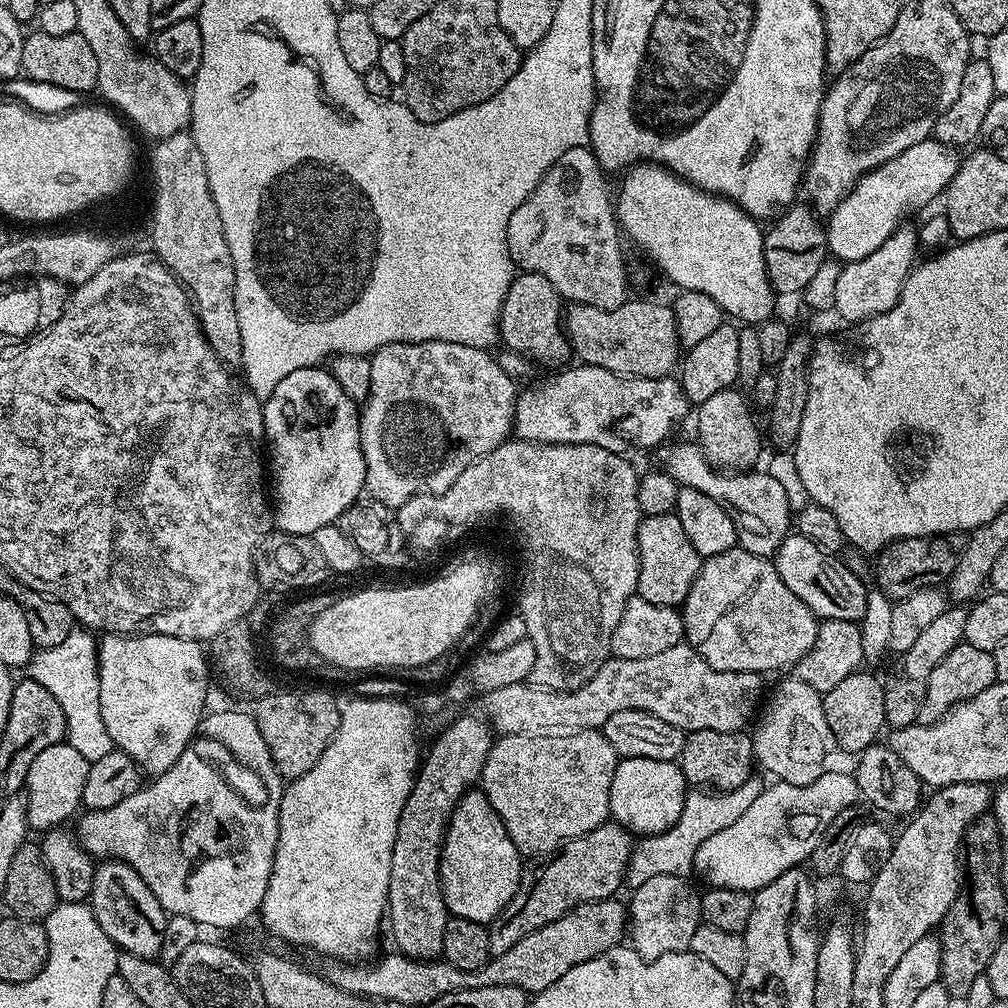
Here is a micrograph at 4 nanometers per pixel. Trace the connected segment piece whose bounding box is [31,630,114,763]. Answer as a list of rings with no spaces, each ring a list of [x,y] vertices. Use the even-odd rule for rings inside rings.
[[[74,630],[63,642],[58,642],[58,646],[54,646],[56,652],[50,651],[49,648],[48,656],[41,656],[38,651],[36,652],[40,658],[40,672],[31,675],[31,679],[45,686],[57,699],[67,722],[67,741],[89,763],[97,761],[114,748],[101,716],[101,680],[97,645],[97,637],[91,631]]]

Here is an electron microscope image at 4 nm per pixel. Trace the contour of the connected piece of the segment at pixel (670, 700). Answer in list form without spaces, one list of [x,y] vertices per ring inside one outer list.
[[[687,642],[670,646],[670,650],[662,650],[662,654],[650,654],[650,658],[608,658],[595,671],[585,679],[581,688],[575,688],[573,692],[554,692],[531,682],[502,686],[502,690],[494,690],[483,697],[484,708],[488,711],[486,719],[500,736],[567,734],[603,729],[604,723],[613,714],[618,714],[618,710],[642,710],[654,714],[654,718],[662,718],[662,722],[678,726],[685,734],[698,730],[738,732],[749,727],[762,704],[761,673],[714,670],[714,666],[703,660]]]

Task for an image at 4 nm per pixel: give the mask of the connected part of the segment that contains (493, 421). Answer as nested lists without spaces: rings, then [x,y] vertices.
[[[427,340],[426,342],[394,342],[382,346],[370,357],[370,394],[363,401],[360,413],[360,441],[362,442],[362,454],[366,462],[366,478],[364,486],[367,495],[373,500],[388,505],[389,508],[399,509],[410,498],[427,494],[439,494],[445,492],[449,486],[466,470],[466,466],[480,456],[490,454],[498,445],[513,435],[512,415],[516,409],[516,397],[518,395],[517,381],[502,370],[499,359],[491,351],[475,348],[474,346],[462,346],[458,342],[442,342],[441,340]]]

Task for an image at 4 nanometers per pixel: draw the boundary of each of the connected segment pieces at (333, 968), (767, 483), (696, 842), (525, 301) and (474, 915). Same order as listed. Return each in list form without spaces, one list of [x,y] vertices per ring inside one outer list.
[[[620,898],[595,900],[589,904],[580,904],[561,920],[534,930],[534,934],[526,934],[522,942],[514,942],[506,954],[492,956],[488,964],[478,970],[458,970],[440,958],[423,962],[391,954],[382,957],[377,964],[369,963],[367,966],[357,966],[352,962],[329,963],[326,979],[350,994],[371,996],[376,1000],[393,1000],[406,1006],[427,1006],[434,1002],[434,998],[455,992],[458,988],[518,986],[523,992],[535,994],[546,990],[546,986],[554,986],[554,982],[558,982],[562,974],[574,970],[574,966],[582,966],[582,962],[590,962],[595,956],[617,947],[623,941],[620,940],[623,936],[625,939],[629,928],[630,912],[625,901],[623,904]]]
[[[665,443],[655,453],[656,460],[660,463],[657,464],[659,471],[670,474],[670,478],[674,478],[681,486],[702,490],[702,494],[714,498],[718,506],[726,509],[734,522],[739,547],[750,554],[758,554],[765,558],[775,557],[778,546],[782,546],[794,524],[794,504],[792,508],[783,482],[768,472],[760,472],[761,470],[747,472],[717,470],[704,457],[699,443],[672,443]]]
[[[753,778],[730,792],[713,794],[708,790],[689,791],[686,802],[682,806],[682,814],[678,822],[670,826],[670,830],[666,830],[661,836],[646,836],[633,843],[632,853],[628,856],[627,887],[635,890],[649,878],[658,878],[658,874],[687,877],[693,871],[695,852],[702,842],[710,838],[712,834],[717,834],[720,830],[725,830],[726,826],[737,822],[738,818],[757,801],[765,787],[765,781]]]
[[[520,272],[513,275],[510,290],[506,290],[506,298],[502,302],[500,340],[505,344],[503,347],[507,351],[514,352],[529,361],[560,364],[556,366],[567,365],[573,350],[565,327],[565,317],[566,308],[558,290],[554,290],[554,286],[550,286],[550,282],[542,278],[542,274]]]
[[[469,790],[456,804],[448,827],[444,829],[444,844],[440,847],[440,889],[444,891],[444,905],[458,918],[470,918],[470,922],[487,925],[497,919],[514,898],[520,885],[522,857],[514,846],[502,818],[490,806],[483,790]]]

